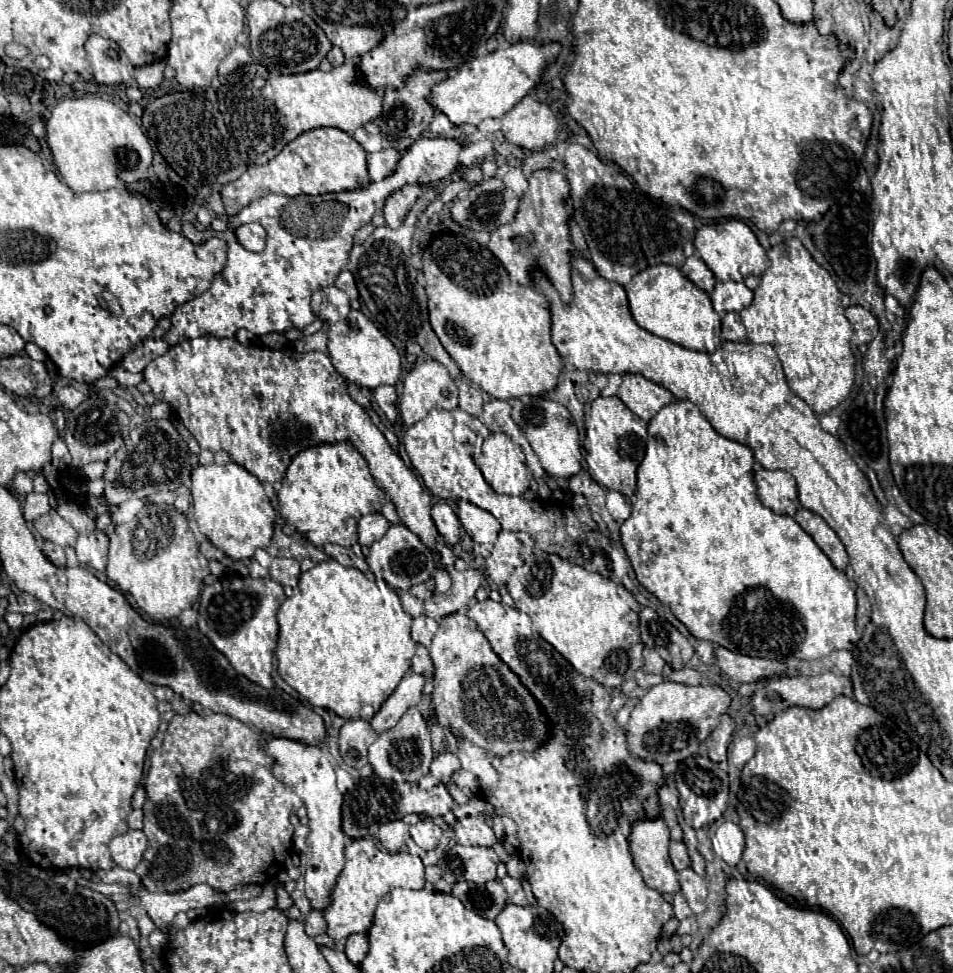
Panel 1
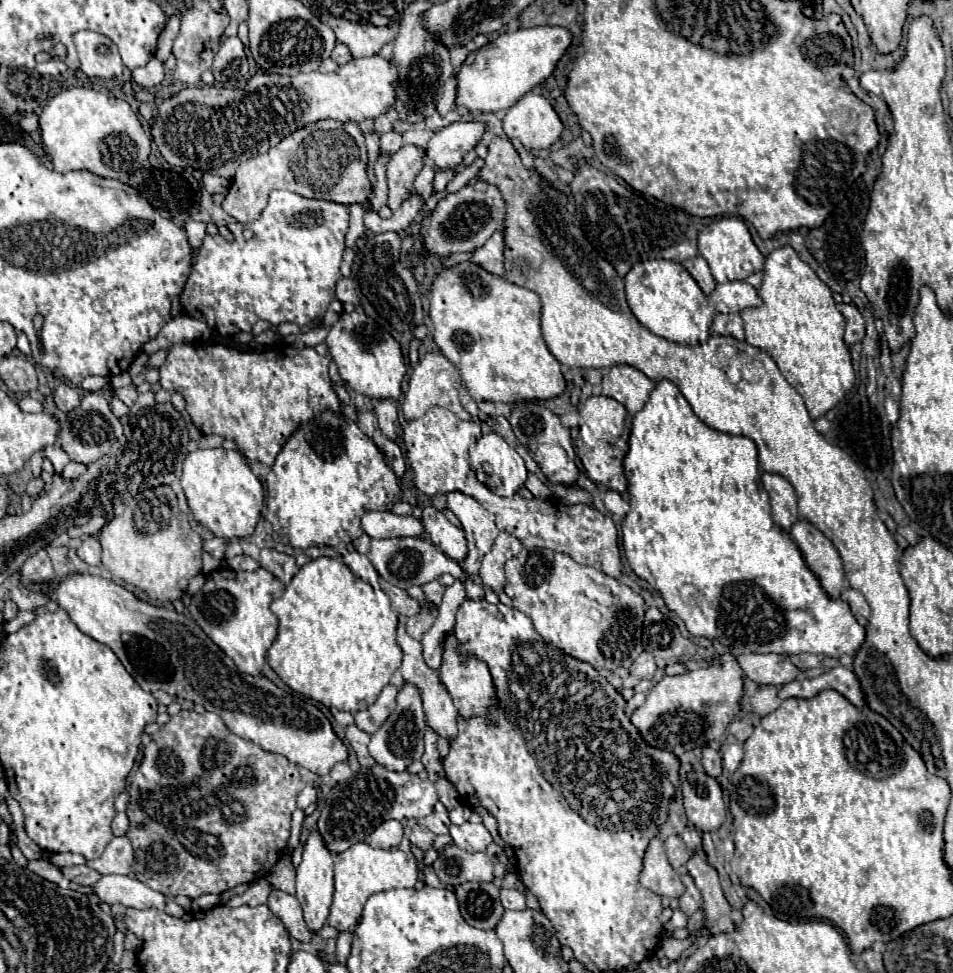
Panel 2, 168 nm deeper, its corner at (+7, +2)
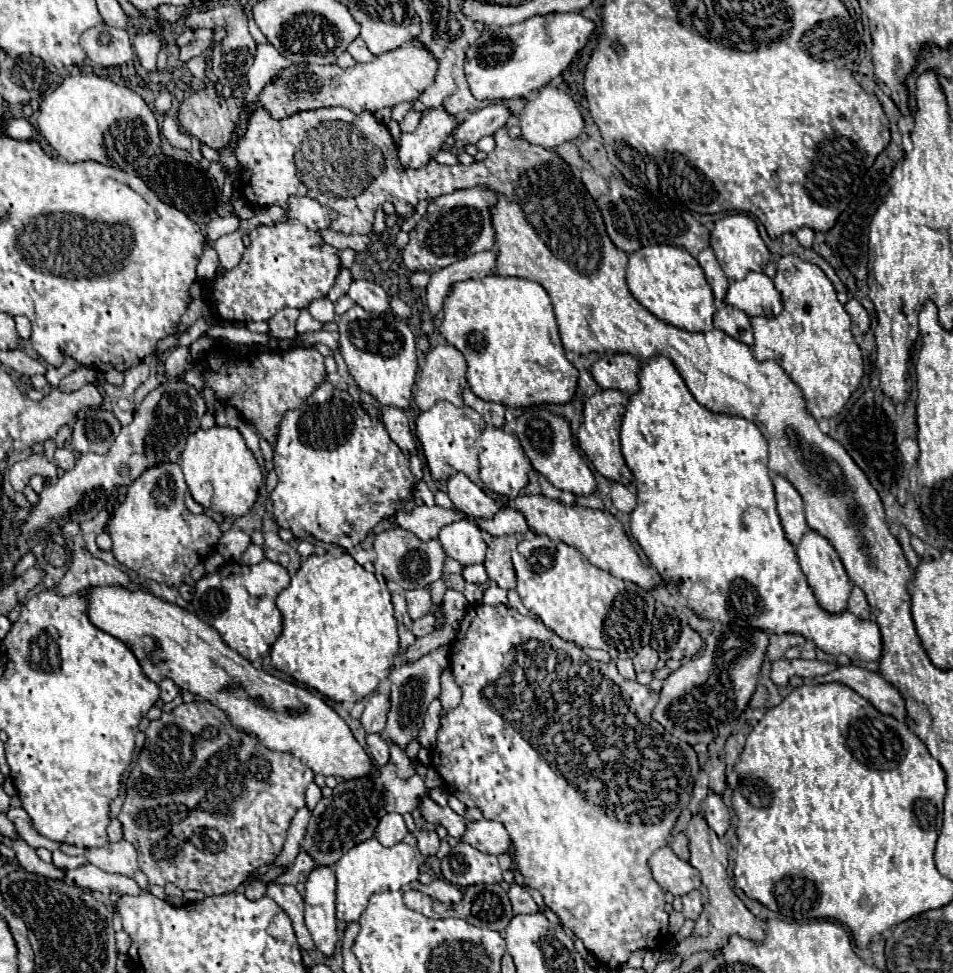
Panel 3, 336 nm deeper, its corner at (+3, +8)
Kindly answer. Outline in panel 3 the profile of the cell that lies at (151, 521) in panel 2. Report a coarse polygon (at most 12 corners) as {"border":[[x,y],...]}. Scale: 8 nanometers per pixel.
{"border":[[178,463],[146,469],[108,519],[114,557],[180,587],[222,537],[184,505]]}

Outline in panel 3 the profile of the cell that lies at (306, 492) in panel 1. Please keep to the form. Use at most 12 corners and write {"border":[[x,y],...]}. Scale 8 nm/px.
{"border":[[328,379],[284,413],[278,527],[360,545],[408,455]]}

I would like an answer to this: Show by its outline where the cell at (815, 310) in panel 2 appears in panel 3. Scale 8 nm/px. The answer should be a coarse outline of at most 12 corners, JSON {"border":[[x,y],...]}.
{"border":[[778,261],[784,311],[752,317],[754,359],[776,361],[816,421],[864,375],[824,271]]}

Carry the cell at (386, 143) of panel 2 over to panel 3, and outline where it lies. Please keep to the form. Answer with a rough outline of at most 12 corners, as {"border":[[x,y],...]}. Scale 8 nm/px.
{"border":[[416,109],[404,117],[400,129],[412,133],[418,127],[422,113]]}

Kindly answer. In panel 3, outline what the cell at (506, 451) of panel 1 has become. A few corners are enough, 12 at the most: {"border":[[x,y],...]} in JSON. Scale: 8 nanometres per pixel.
{"border":[[486,427],[476,439],[480,479],[516,497],[530,461],[516,435]]}

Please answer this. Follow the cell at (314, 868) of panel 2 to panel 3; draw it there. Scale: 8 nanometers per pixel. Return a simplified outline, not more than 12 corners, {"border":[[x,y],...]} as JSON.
{"border":[[334,865],[306,881],[306,927],[316,949],[338,943]]}

